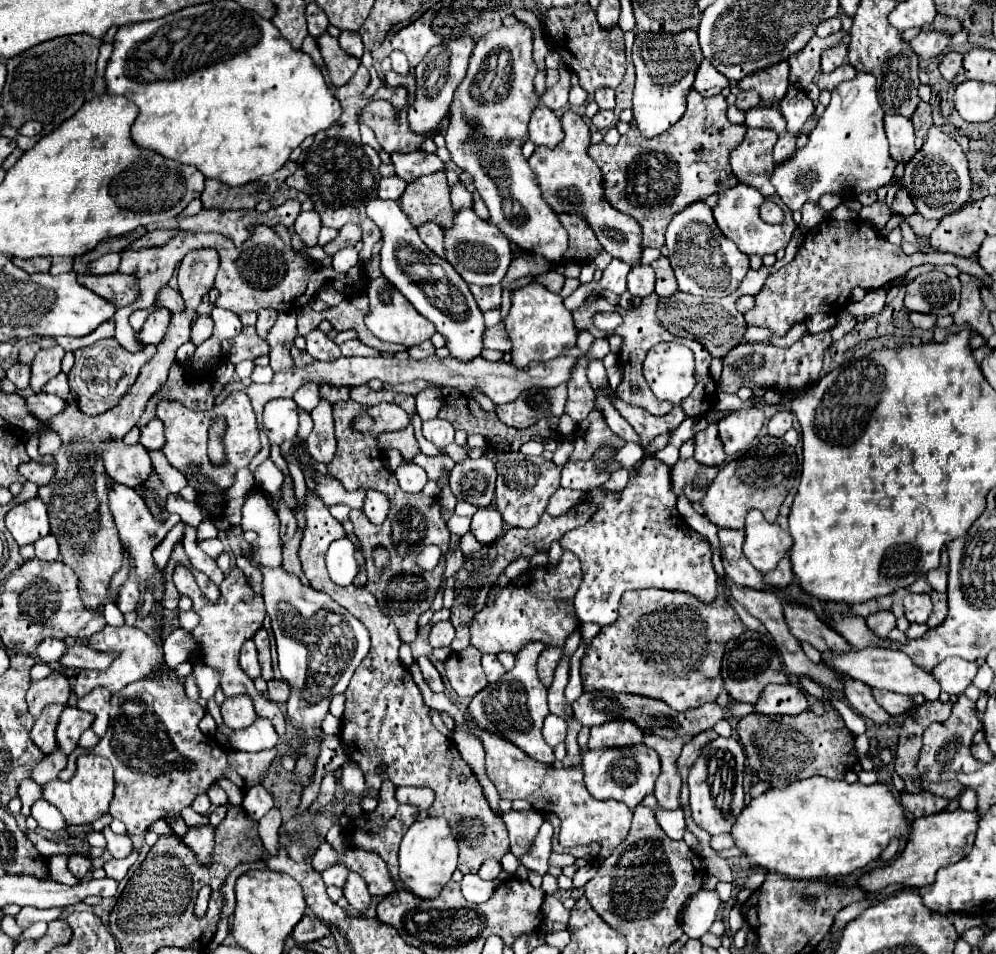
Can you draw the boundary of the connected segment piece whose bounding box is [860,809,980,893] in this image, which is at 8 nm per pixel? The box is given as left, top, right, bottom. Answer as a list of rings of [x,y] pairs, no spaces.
[[[956,809],[956,811],[948,811],[948,813],[942,811],[942,813],[936,813],[930,817],[916,819],[912,825],[912,837],[906,843],[906,849],[902,851],[902,855],[896,857],[894,861],[890,861],[890,865],[876,869],[872,873],[866,873],[860,879],[860,885],[872,893],[878,893],[882,887],[892,885],[892,883],[902,883],[908,887],[930,885],[934,881],[938,869],[948,867],[970,853],[974,839],[976,839],[978,819],[980,819],[980,815],[976,811],[964,811],[964,809]]]

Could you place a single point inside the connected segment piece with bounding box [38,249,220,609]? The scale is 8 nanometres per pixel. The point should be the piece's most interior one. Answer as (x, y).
(77, 498)

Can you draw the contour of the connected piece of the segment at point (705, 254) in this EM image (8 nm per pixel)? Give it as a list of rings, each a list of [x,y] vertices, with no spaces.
[[[704,201],[686,207],[670,221],[666,229],[666,247],[670,251],[668,259],[674,269],[678,289],[690,295],[726,297],[738,289],[750,269],[748,255],[740,253],[740,249],[720,233],[712,217],[712,209]]]

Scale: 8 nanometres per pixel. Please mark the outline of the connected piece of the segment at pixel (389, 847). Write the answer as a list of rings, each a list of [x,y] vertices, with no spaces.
[[[384,781],[382,787],[380,787],[380,793],[378,793],[378,807],[374,811],[370,811],[370,813],[362,813],[360,817],[354,817],[346,825],[346,829],[342,827],[342,831],[344,831],[344,839],[348,841],[350,847],[374,851],[386,861],[388,873],[392,877],[392,883],[394,883],[396,891],[400,891],[400,885],[396,885],[396,877],[400,877],[400,871],[398,871],[398,845],[400,845],[402,835],[412,825],[412,821],[416,821],[418,809],[414,805],[408,805],[408,803],[406,805],[398,803],[394,793],[396,793],[396,787],[390,781]]]

